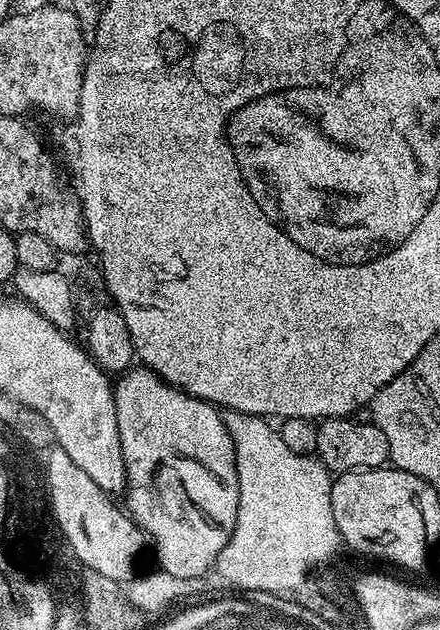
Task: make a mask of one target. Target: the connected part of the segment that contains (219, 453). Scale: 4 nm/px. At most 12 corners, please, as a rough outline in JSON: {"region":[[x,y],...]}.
{"region":[[134,366],[113,388],[129,495],[160,570],[202,578],[235,529],[221,411]]}

